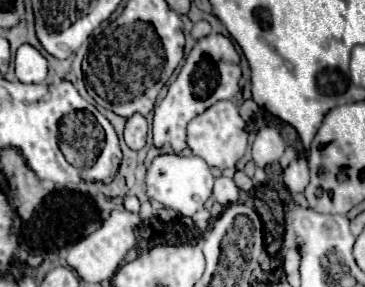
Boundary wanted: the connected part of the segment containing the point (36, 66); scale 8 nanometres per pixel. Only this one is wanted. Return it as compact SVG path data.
M24 44L18 48L16 52L16 78L24 84L36 84L36 82L42 82L46 78L46 72L48 72L48 66L46 66L46 60L44 56Z

